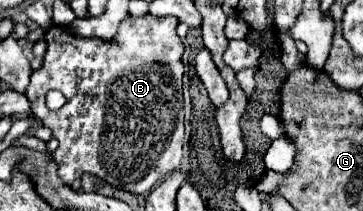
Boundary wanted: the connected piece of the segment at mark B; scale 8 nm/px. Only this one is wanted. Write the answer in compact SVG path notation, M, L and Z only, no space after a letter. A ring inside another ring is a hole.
M127 16L113 40L101 38L77 38L63 26L51 26L45 32L47 52L43 66L33 70L31 84L27 88L27 98L33 104L33 114L43 126L51 128L53 138L59 140L59 148L53 152L57 162L57 174L65 184L83 174L93 174L115 188L147 194L165 176L175 172L181 164L185 126L183 126L183 52L185 46L177 36L179 20L173 16L157 18ZM49 90L59 90L67 102L61 110L51 112L45 106L45 94Z

